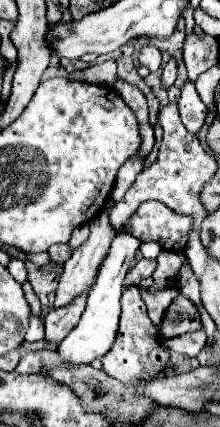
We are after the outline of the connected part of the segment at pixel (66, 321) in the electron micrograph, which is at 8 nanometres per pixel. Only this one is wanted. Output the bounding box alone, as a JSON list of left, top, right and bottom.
[44,296,86,344]

